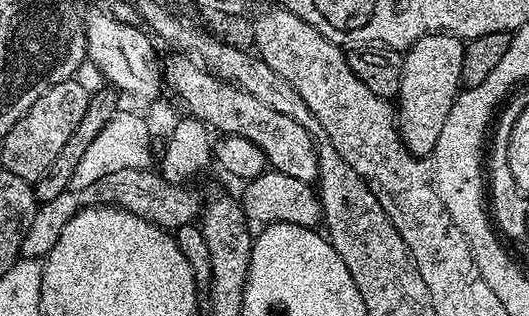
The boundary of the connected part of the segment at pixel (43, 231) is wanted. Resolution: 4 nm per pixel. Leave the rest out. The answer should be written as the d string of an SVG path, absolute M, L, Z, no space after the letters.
M122 169L113 171L109 175L101 175L89 187L84 189L71 189L66 193L57 195L57 199L42 202L36 208L33 223L29 223L29 231L19 248L20 254L27 259L43 259L51 252L57 243L61 231L73 219L80 209L88 207L118 207L124 213L131 213L143 221L164 230L179 229L191 220L196 220L200 212L200 202L195 202L195 197L190 193L190 188L182 185L171 185L158 172L151 173L146 169Z

